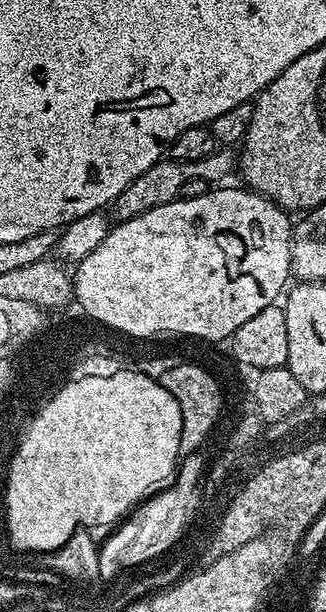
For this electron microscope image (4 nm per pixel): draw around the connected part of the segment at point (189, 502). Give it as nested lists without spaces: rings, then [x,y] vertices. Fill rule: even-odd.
[[[196,451],[190,456],[182,456],[174,481],[163,492],[146,497],[113,529],[115,532],[110,537],[105,537],[106,553],[99,562],[99,577],[103,572],[114,574],[114,568],[120,568],[125,573],[130,569],[130,560],[142,560],[142,556],[156,558],[169,553],[174,548],[173,544],[178,539],[183,539],[204,479],[204,456],[202,458],[202,455],[201,451]]]

